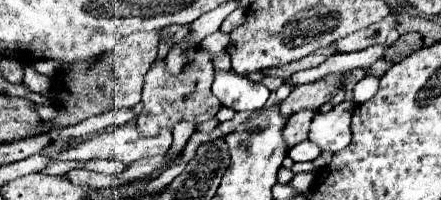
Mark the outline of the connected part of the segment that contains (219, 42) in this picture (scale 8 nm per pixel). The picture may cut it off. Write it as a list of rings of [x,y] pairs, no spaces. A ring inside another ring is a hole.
[[[218,30],[218,32],[210,34],[210,36],[206,36],[206,38],[200,42],[200,48],[204,48],[210,56],[214,56],[214,54],[222,52],[222,50],[228,46],[228,42],[230,42],[230,36],[224,34],[222,30]]]

